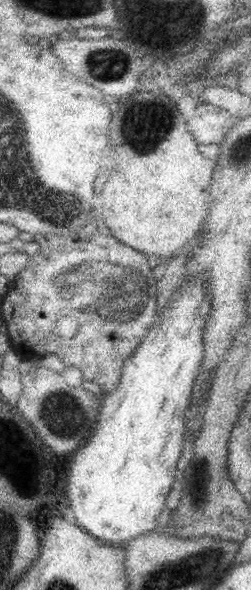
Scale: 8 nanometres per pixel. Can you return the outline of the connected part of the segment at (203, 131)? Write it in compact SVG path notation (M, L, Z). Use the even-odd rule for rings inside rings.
M202 104L196 111L196 117L188 121L188 131L192 133L198 145L220 143L227 131L235 124L235 120L224 108L210 104Z

